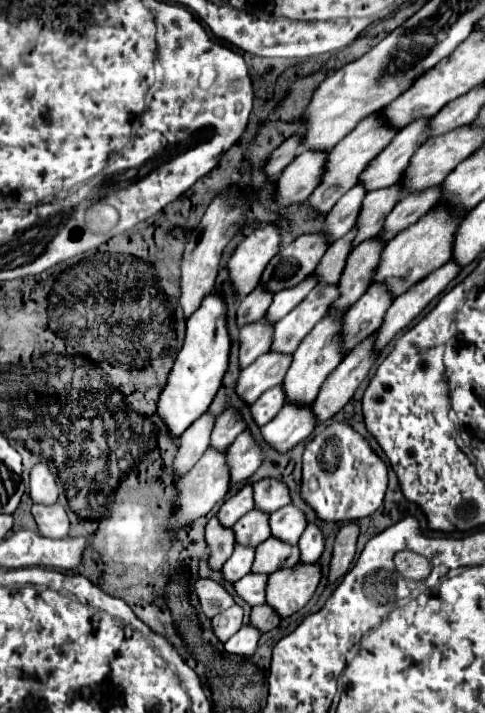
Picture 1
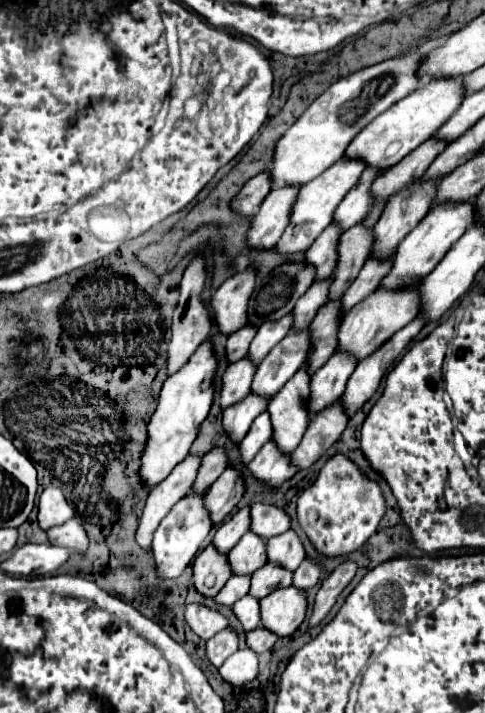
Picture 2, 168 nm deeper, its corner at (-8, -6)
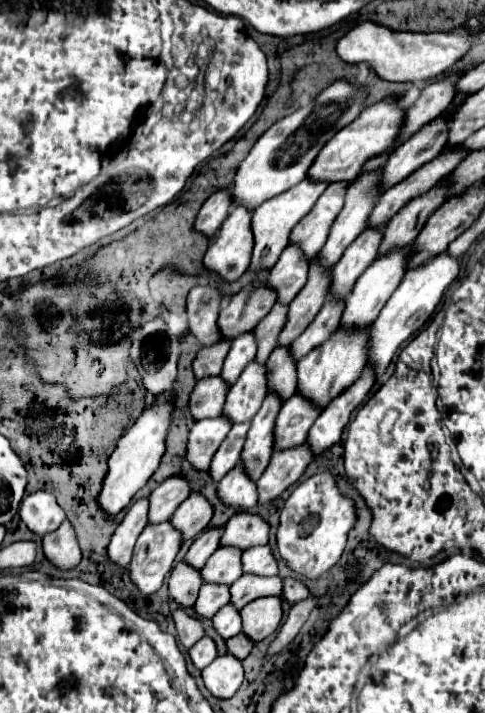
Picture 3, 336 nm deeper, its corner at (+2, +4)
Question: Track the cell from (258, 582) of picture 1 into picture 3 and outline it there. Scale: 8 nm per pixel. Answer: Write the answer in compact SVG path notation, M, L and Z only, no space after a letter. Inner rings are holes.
M227 603L213 615L213 627L223 639L229 639L237 633L241 633L241 615L239 609L233 603Z

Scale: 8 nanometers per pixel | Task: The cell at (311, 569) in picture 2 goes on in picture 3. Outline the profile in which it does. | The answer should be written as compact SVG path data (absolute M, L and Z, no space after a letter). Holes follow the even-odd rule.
M285 577L283 581L283 597L289 601L289 603L297 603L301 599L305 599L309 595L309 589L303 581L299 579L293 579L293 577Z

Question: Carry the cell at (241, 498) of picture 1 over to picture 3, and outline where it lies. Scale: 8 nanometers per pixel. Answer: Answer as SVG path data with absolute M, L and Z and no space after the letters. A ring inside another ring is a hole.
M211 527L207 529L201 537L197 537L197 541L191 545L191 549L185 555L185 561L197 569L201 569L205 565L205 561L215 553L215 549L219 547L221 541L221 533L223 527Z

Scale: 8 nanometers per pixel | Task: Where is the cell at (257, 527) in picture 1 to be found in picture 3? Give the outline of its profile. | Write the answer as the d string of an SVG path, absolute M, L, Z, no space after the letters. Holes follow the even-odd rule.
M225 545L219 547L205 563L205 567L201 569L203 581L207 583L223 583L223 585L231 585L233 581L237 581L243 573L243 565L241 565L241 549L233 547L233 545Z

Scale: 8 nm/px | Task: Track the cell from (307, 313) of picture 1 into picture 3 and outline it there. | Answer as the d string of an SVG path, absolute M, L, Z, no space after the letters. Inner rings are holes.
M253 359L237 379L237 383L231 385L223 415L229 417L233 423L251 421L261 407L261 401L267 393L267 365Z

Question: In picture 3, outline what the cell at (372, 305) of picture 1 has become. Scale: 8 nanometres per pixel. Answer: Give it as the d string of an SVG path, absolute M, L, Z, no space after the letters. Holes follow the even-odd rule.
M295 393L289 401L285 401L277 417L275 449L287 449L305 441L309 427L319 417L319 413L319 405L313 405L313 401L309 401L301 393Z

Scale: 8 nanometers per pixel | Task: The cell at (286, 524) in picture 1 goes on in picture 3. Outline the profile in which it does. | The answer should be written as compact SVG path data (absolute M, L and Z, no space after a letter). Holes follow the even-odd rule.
M255 545L243 551L243 573L255 573L255 575L277 575L279 565L273 555L271 545Z

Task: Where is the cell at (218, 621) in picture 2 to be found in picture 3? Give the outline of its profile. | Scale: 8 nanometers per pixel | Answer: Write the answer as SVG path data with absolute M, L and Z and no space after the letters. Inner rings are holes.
M177 607L177 609L173 611L173 619L175 619L175 627L177 627L179 641L181 641L187 649L205 635L205 629L203 629L201 619L189 617L181 607Z

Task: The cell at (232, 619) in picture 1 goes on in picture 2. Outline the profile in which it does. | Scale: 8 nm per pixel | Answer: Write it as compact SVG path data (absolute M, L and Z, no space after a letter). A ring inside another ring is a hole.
M227 627L221 633L217 633L213 639L207 641L205 645L207 659L213 667L221 667L229 655L237 651L237 635Z

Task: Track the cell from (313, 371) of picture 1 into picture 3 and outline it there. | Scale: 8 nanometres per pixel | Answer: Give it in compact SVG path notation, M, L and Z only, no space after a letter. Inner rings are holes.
M269 391L259 413L251 421L241 461L245 463L245 469L253 481L257 481L265 471L265 467L269 465L275 447L275 419L277 413L281 411L281 405L283 399L275 391Z

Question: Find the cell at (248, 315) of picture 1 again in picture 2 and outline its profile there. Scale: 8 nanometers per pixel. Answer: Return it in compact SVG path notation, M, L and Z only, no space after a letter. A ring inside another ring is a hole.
M245 325L243 329L235 331L225 343L225 359L229 363L243 359L247 355L247 349L249 349L249 343L253 337L255 337L255 327L251 327L251 325Z

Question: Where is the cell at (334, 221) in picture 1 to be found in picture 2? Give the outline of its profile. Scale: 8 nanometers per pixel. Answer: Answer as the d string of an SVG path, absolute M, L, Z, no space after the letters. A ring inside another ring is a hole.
M329 225L317 239L315 243L305 251L305 263L315 267L315 281L329 279L333 275L335 263L337 263L337 241L339 241L339 229Z

